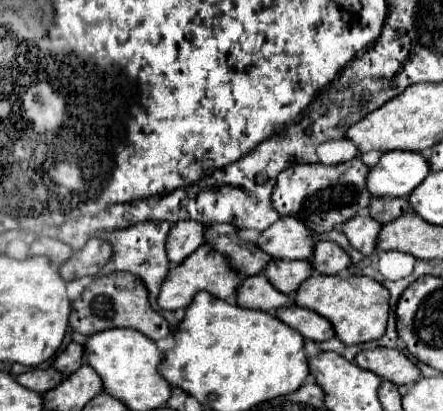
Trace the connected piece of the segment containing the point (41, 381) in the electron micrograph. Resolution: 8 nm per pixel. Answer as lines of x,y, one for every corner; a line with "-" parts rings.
48,367
48,369
32,369
28,373
18,375
18,383
20,385
24,385
24,387
28,387
28,389
40,393
40,395
44,395
46,391
54,389
56,385
60,385
62,379
64,379
64,375
58,369
54,369
54,367

